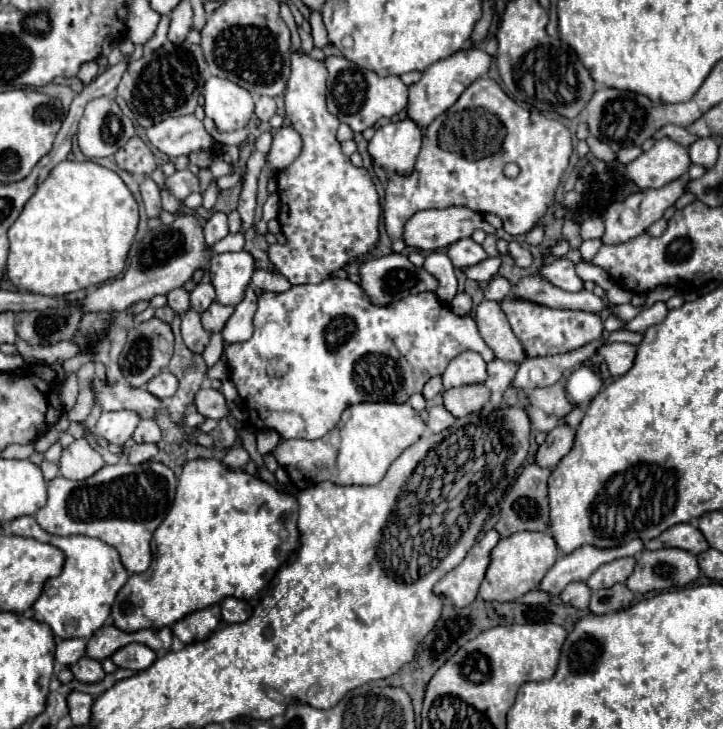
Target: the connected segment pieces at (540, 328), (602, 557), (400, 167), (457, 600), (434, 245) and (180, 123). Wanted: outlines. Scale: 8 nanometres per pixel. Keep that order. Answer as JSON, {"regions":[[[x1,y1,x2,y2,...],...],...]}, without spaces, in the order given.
{"regions":[[[505,297,499,305,501,305,513,333,521,341,527,357,547,357,547,355,569,353,591,341,601,339,601,333,603,333,603,321,597,313,551,309,551,307,531,303,527,299,519,299,519,297]],[[635,539,623,547,615,549,597,549,591,545,579,547,577,551,561,557,543,577,539,589,557,597,569,583,573,581,587,581,589,575,599,569,601,565,619,559,619,557,635,557,643,551,643,541]],[[411,119,389,121,375,131,367,151,373,163,389,175,409,175,421,149,421,137,419,127]],[[487,531,485,537,473,545,473,549,467,553,467,557,457,565,453,571,449,571,435,587,435,595,443,597,445,601,451,601,455,607,467,607,477,597,479,585,485,577,485,571,489,567,489,553,499,541,497,531]],[[467,207,427,209,427,211,417,211,417,213,405,223,401,239,405,241,407,247,421,249,421,251,437,251,437,249,449,247,451,243,455,243,455,241,459,241,459,239,471,237,471,233,473,233,477,227,483,229,487,234,493,235,493,233,495,233,495,227,489,225,489,223,485,223,479,213,475,213,475,211,467,209]],[[195,115,169,117,147,129,147,139,169,159,195,151,215,151,217,141,205,131]]]}

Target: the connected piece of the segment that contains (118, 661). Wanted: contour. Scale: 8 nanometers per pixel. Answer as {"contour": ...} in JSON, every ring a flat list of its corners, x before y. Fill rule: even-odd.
{"contour":[[131,643,127,647,121,647,117,653,113,653,111,661,117,667,123,667,123,669,143,671,143,669,151,667,151,663,155,661,155,651,149,649,149,647,145,647,145,645]]}

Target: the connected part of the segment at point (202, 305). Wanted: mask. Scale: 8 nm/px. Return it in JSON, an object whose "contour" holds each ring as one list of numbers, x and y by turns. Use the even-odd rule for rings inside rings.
{"contour":[[199,283,191,291,191,309,195,309,197,313,207,311,213,301,215,301,215,289,211,283]]}

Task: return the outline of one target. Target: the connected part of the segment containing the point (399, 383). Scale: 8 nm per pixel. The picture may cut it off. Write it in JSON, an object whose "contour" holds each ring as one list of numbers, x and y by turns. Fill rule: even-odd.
{"contour":[[325,279,315,285,293,285,285,293,261,293,253,337,245,343,225,347,231,381,245,401,251,427,257,431,275,429,283,439,311,441,327,435,339,423,341,413,349,405,363,401,407,403,411,395,421,393,423,385,431,377,441,375,447,363,463,351,475,351,487,363,495,357,481,339,471,315,453,315,435,293,417,293,387,307,379,307,373,305,361,287,349,279]]}

